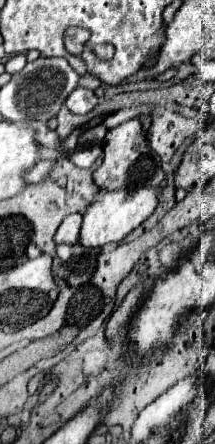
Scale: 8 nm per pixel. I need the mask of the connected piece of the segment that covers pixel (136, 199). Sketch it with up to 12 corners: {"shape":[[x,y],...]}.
{"shape":[[160,187],[100,191],[80,245],[122,241],[154,213]]}

